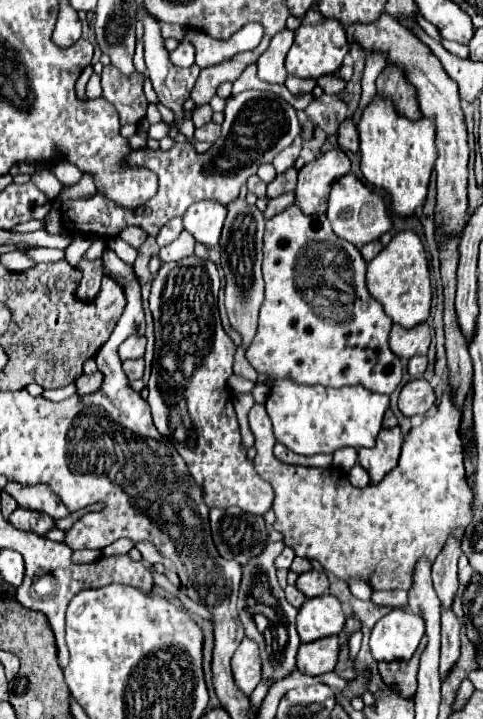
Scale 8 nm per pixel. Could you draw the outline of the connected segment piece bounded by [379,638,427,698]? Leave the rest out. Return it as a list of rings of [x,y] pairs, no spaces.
[[[427,638],[421,640],[415,656],[413,656],[409,662],[401,662],[401,660],[395,660],[395,662],[379,662],[381,680],[383,680],[387,686],[395,688],[401,696],[411,698],[411,696],[415,694],[419,656],[421,656],[425,644],[427,644]]]

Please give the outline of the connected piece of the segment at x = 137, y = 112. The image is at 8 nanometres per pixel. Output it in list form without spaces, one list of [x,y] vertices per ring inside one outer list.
[[[105,66],[101,72],[103,98],[111,102],[121,118],[121,124],[137,124],[145,118],[147,98],[143,94],[141,74],[123,76],[115,66]]]

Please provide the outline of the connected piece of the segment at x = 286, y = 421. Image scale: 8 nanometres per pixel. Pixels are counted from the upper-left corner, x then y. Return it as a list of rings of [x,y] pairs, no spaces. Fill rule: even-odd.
[[[287,378],[263,380],[263,384],[269,384],[271,388],[265,408],[273,422],[277,442],[281,442],[283,446],[287,446],[297,454],[307,456],[333,454],[335,450],[346,446],[373,448],[377,434],[381,430],[383,414],[389,408],[387,394],[377,394],[363,386],[343,386],[343,388],[301,386]]]

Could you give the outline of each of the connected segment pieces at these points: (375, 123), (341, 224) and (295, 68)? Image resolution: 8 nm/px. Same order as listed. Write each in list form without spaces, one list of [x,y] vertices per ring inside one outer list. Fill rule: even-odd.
[[[375,94],[357,122],[357,132],[361,142],[359,154],[363,178],[391,194],[391,208],[395,214],[411,216],[425,202],[429,176],[437,160],[435,122],[431,118],[409,120],[397,112],[391,98]]]
[[[345,174],[333,184],[331,196],[329,196],[327,218],[333,226],[333,232],[339,238],[355,244],[357,248],[361,248],[363,244],[369,244],[371,240],[379,240],[379,236],[389,232],[393,226],[391,212],[385,204],[385,198],[379,192],[367,188],[359,178],[355,178],[355,174]]]
[[[309,10],[303,20],[301,20],[301,26],[297,28],[295,32],[295,42],[287,54],[287,72],[291,76],[297,76],[297,78],[321,78],[321,76],[327,76],[327,74],[335,74],[341,64],[343,64],[343,58],[345,54],[349,52],[349,46],[347,46],[347,38],[345,38],[345,30],[343,30],[343,24],[339,24],[337,20],[331,20],[331,18],[325,18],[319,10]]]

